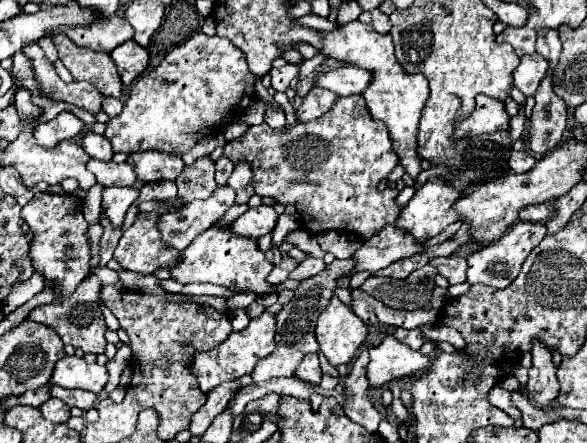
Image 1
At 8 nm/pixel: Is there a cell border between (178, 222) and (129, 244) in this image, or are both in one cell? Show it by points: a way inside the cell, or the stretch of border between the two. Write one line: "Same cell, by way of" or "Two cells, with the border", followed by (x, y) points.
Two cells, with the border (182, 252), (170, 247), (163, 240), (157, 224), (163, 214), (181, 211), (185, 204)

